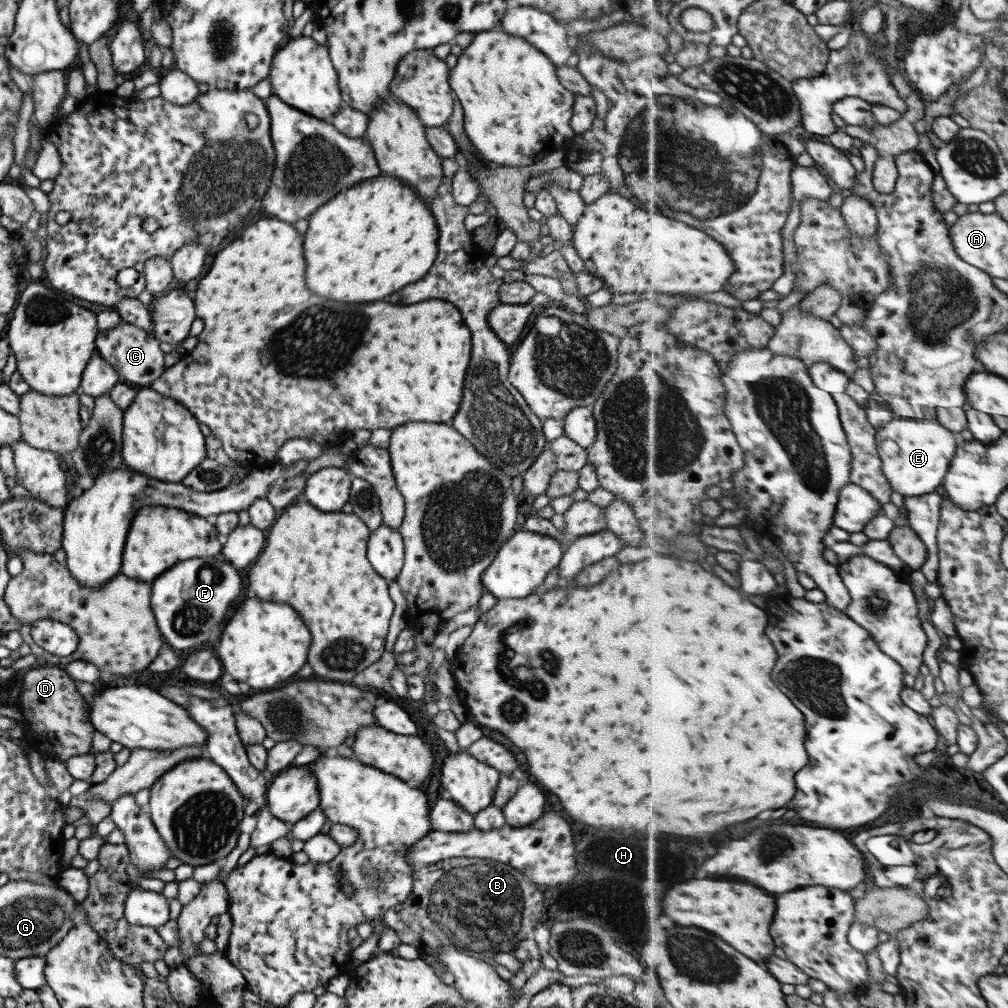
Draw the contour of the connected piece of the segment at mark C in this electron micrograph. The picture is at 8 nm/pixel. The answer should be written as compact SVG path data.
M120 322L111 330L97 332L93 344L97 356L110 364L119 377L139 387L151 385L164 372L164 354L159 349L159 342L152 333L147 333L131 324Z

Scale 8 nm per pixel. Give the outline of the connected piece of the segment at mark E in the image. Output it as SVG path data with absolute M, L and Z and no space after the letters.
M895 418L876 434L879 456L884 462L884 471L895 492L908 496L919 496L937 491L950 470L957 452L957 438L937 419Z

